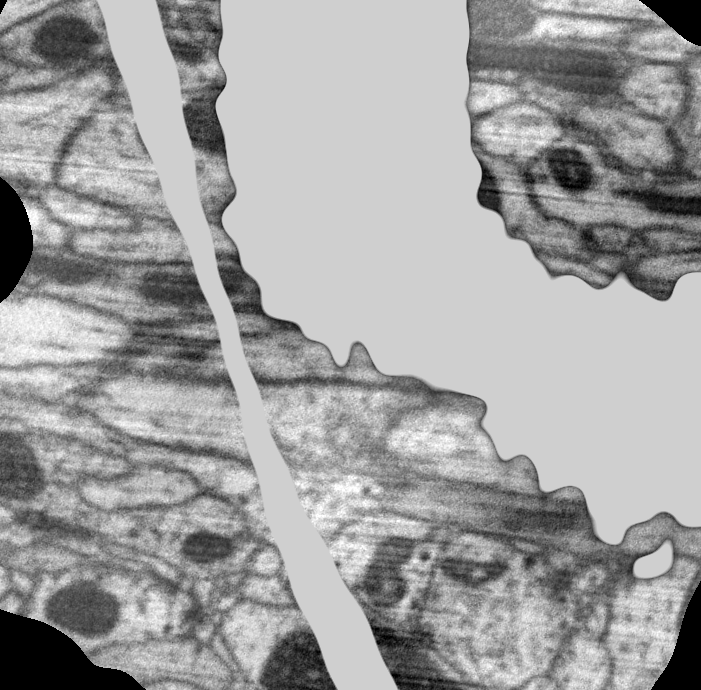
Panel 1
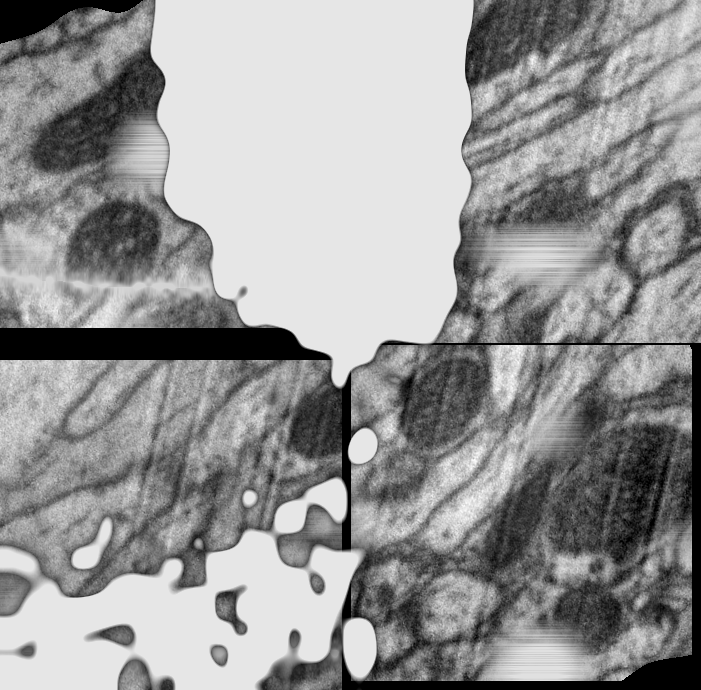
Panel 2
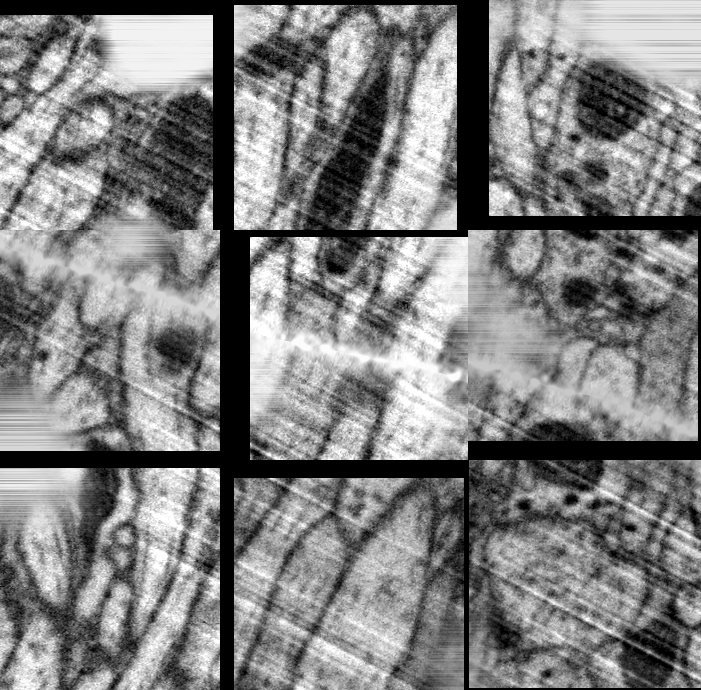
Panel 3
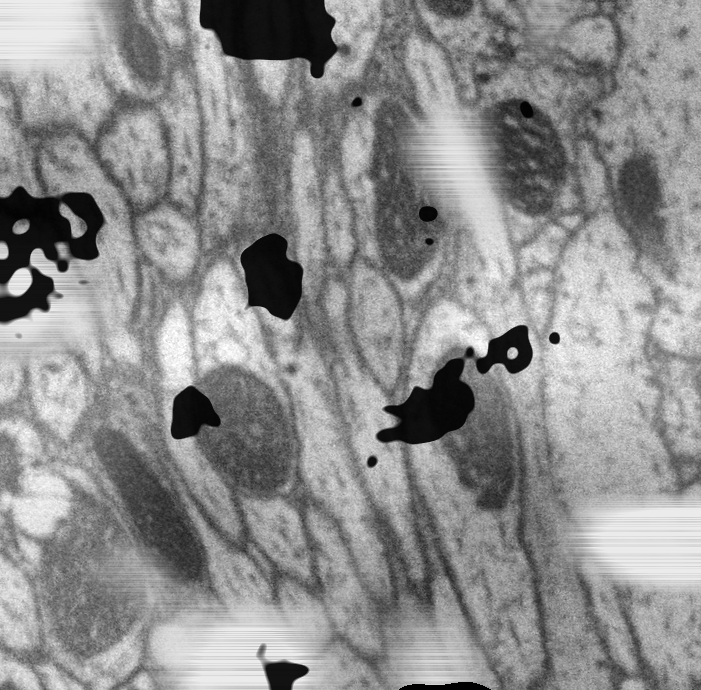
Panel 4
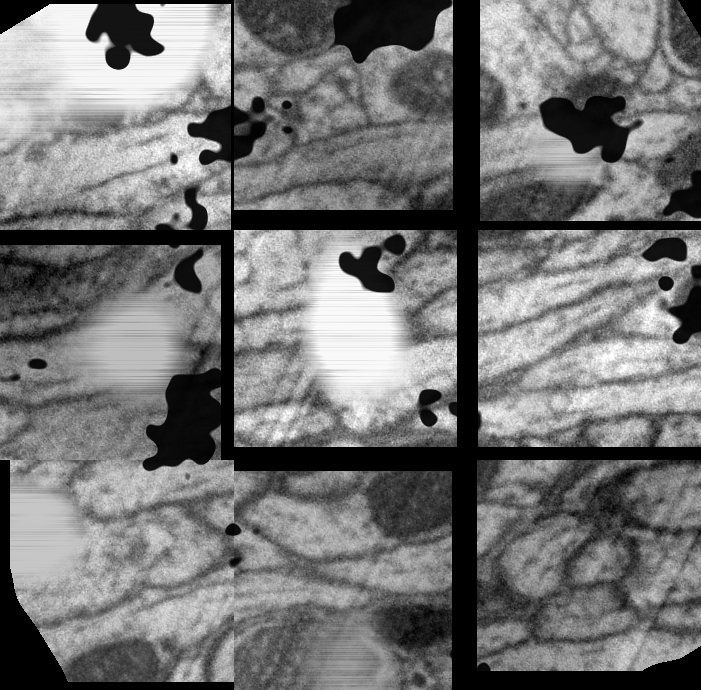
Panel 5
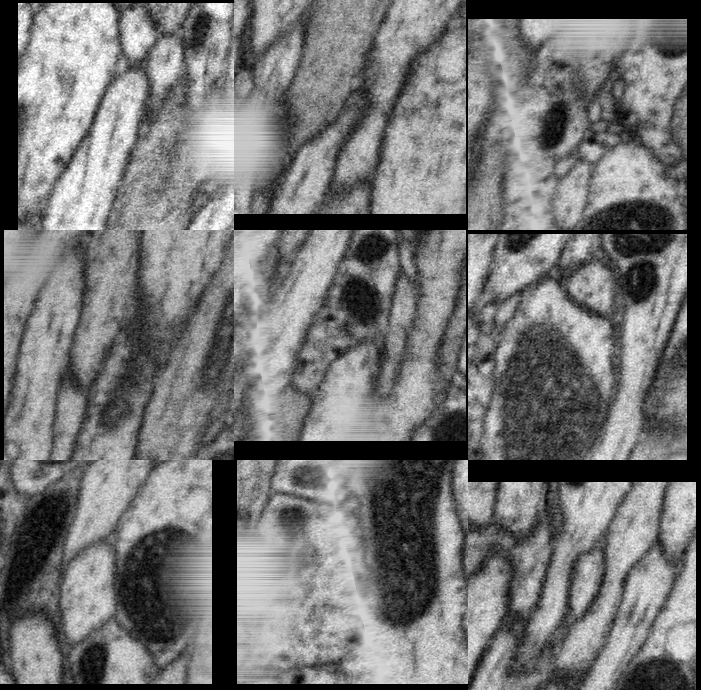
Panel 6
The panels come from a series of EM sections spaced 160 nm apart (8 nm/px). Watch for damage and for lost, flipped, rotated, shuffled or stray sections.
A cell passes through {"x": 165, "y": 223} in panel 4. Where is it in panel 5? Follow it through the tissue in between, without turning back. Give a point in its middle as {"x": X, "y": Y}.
{"x": 613, "y": 440}

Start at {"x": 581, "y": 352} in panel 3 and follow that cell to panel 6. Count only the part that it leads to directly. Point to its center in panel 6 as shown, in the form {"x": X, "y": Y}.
{"x": 573, "y": 194}

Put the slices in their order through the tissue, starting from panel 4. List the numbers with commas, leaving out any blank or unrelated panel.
4, 2, 5, 6, 1, 3

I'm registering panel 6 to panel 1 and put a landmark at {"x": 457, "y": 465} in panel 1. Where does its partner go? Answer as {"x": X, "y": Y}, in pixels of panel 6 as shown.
{"x": 200, "y": 257}

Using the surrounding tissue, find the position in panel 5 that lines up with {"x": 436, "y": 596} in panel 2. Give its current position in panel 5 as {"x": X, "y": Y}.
{"x": 499, "y": 570}

